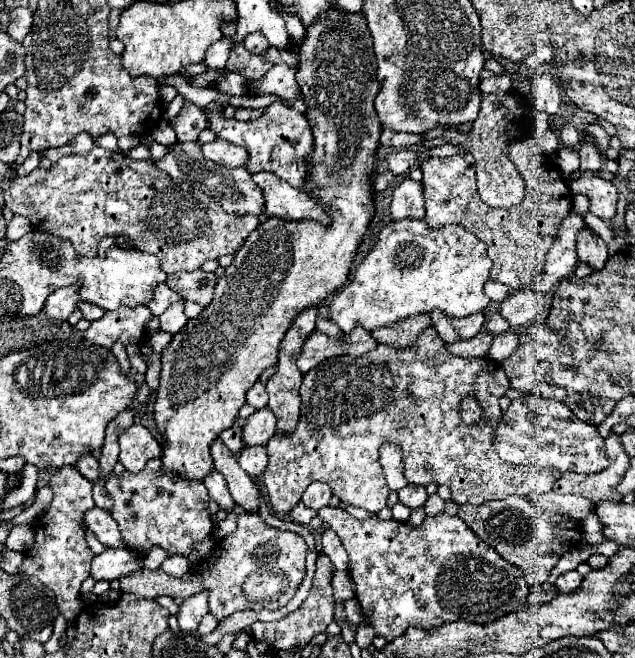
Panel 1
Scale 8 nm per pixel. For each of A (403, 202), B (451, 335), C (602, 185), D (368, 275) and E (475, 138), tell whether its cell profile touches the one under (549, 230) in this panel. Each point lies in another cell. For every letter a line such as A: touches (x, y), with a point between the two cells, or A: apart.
A: touches (423, 199)
B: apart
C: touches (569, 187)
D: touches (471, 233)
E: touches (479, 192)

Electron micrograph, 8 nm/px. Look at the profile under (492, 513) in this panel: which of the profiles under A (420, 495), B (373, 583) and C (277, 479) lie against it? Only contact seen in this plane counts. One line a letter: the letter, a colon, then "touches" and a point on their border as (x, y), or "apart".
A: apart
B: touches (494, 550)
C: touches (489, 500)

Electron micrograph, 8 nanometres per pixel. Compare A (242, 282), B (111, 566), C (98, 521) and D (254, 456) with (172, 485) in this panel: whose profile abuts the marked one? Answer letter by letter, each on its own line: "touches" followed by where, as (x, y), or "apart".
A: touches (177, 472)
B: touches (134, 550)
C: touches (118, 528)
D: apart

